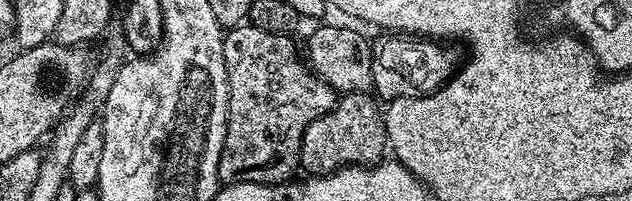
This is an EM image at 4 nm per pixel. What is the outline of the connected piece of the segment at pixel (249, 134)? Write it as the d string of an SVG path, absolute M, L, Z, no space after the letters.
M250 23L233 25L224 34L228 122L222 155L218 159L218 179L221 183L253 181L263 185L279 185L291 182L300 169L300 148L306 127L336 105L337 90L313 73L302 60L301 54L300 57L296 54L296 45L292 39L287 33L262 31Z

